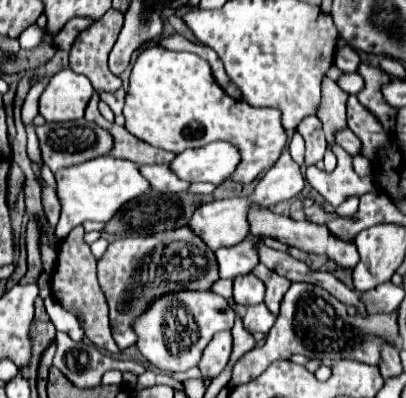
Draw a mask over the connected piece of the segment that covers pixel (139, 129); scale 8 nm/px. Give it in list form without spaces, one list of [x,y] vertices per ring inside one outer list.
[[[152,44],[146,50],[142,50],[136,60],[136,66],[132,68],[124,118],[126,118],[126,130],[130,134],[140,138],[142,142],[148,142],[162,150],[172,150],[176,154],[180,152],[180,148],[200,148],[210,142],[232,142],[240,150],[240,166],[236,166],[230,178],[236,184],[254,182],[262,170],[268,170],[276,164],[276,160],[280,158],[280,154],[288,144],[286,130],[280,122],[280,110],[254,108],[242,100],[234,100],[218,86],[206,60],[190,52],[172,52],[158,44]]]

